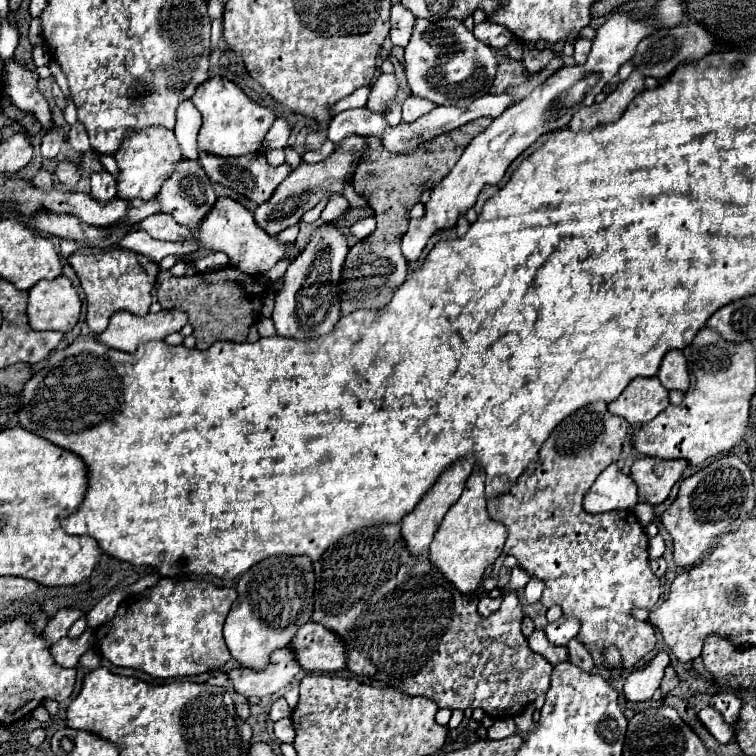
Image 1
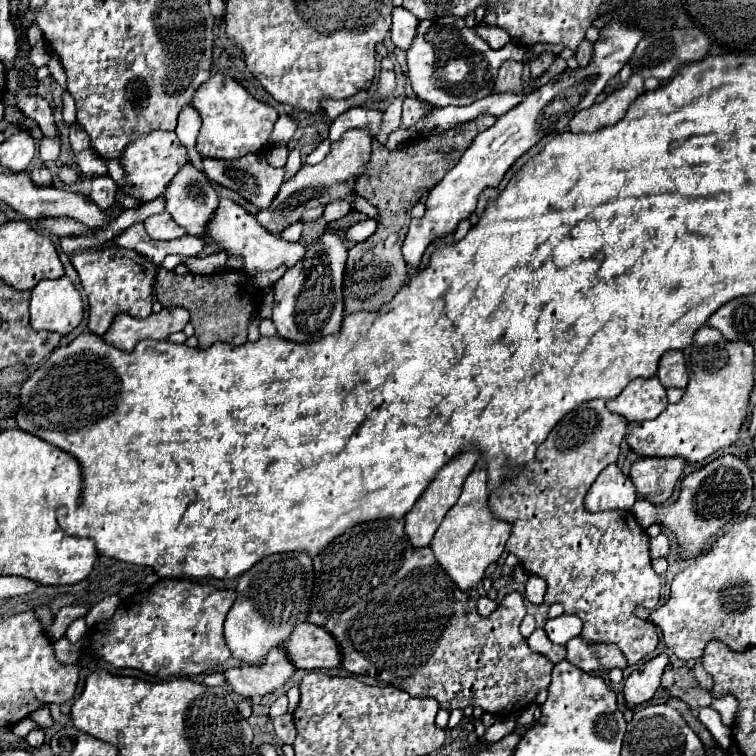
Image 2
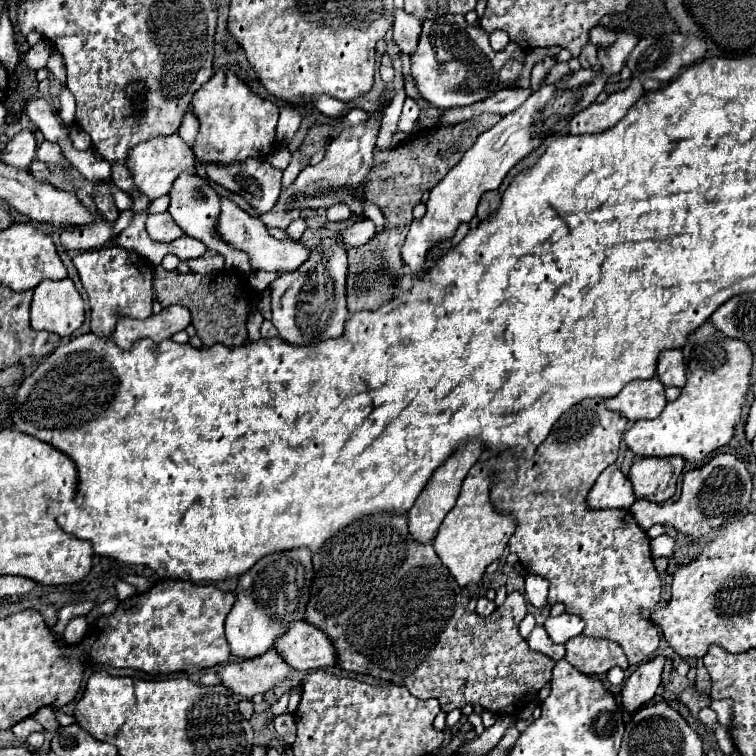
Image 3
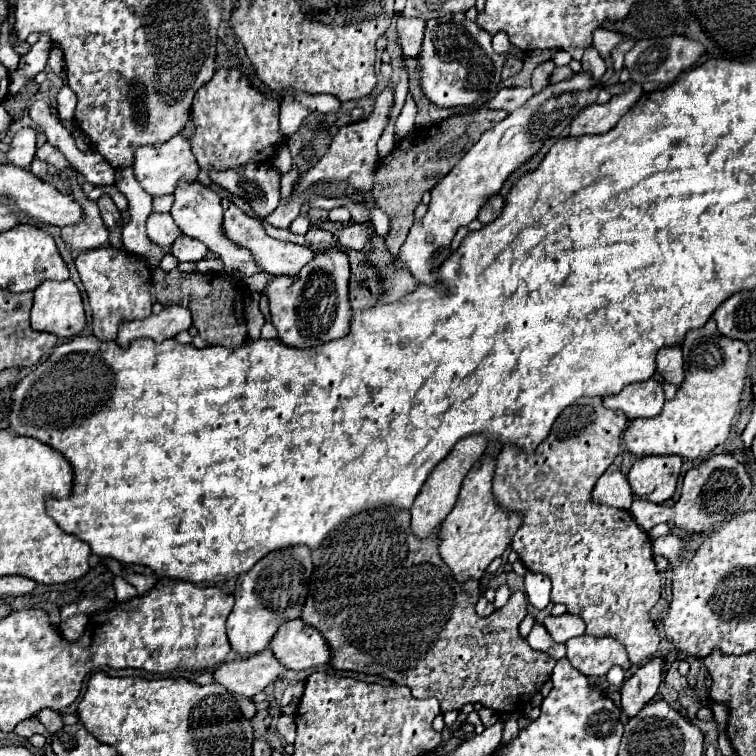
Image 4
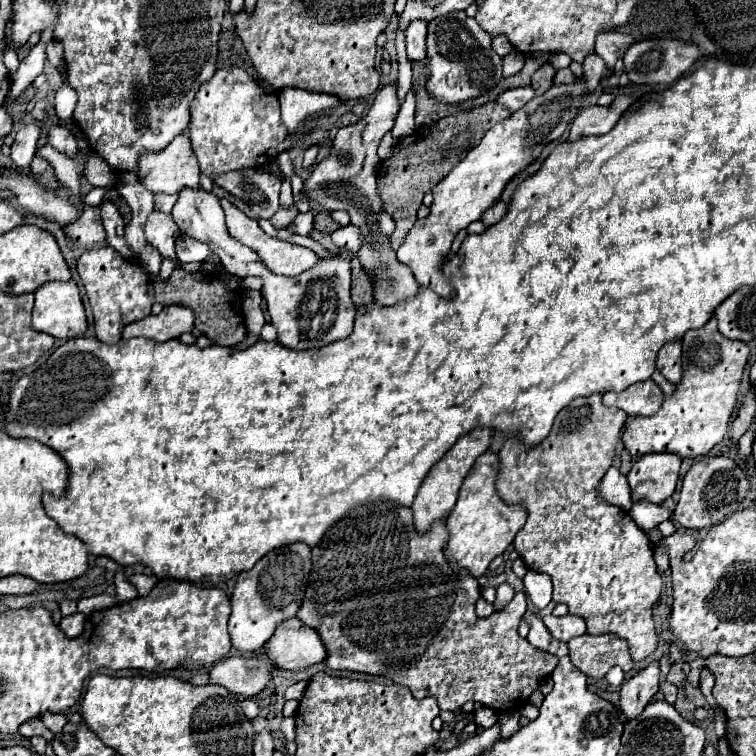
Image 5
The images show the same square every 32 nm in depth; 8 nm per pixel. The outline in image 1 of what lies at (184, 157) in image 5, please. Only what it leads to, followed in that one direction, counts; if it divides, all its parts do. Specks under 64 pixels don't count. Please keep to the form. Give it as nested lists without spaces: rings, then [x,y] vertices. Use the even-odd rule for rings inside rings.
[[[150,126],[140,132],[132,132],[122,148],[116,152],[116,162],[120,168],[118,176],[118,196],[120,198],[142,198],[142,200],[152,200],[156,192],[160,192],[164,180],[168,174],[174,172],[176,164],[184,160],[176,136],[172,130],[160,128],[160,126]]]

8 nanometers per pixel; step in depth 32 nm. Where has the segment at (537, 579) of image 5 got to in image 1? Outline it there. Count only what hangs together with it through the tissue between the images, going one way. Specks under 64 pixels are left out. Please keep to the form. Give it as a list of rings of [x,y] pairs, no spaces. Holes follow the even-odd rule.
[[[530,578],[530,582],[524,588],[524,600],[530,602],[530,604],[538,602],[540,596],[542,596],[542,590],[544,590],[544,582],[536,580],[536,578]]]

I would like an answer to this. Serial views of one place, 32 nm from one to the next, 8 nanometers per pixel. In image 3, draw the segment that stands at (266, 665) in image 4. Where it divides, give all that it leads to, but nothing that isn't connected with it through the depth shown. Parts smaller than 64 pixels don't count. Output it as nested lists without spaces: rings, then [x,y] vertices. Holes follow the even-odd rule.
[[[268,650],[256,660],[242,660],[222,666],[218,670],[218,678],[234,694],[252,698],[254,694],[264,694],[272,686],[284,682],[288,672],[290,666],[276,654],[276,650]]]

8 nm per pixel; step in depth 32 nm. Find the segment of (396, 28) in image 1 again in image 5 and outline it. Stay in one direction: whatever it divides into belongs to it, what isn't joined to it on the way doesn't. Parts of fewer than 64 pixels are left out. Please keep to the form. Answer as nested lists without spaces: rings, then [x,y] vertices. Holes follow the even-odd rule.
[[[414,20],[406,30],[406,50],[408,58],[424,64],[424,36],[428,34],[428,22]]]

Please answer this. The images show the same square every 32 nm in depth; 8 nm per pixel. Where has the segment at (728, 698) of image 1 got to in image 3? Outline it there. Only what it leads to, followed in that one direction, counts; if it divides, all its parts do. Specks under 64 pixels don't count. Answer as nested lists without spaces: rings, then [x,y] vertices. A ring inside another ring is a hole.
[[[712,700],[710,708],[716,712],[718,722],[728,728],[732,722],[732,700]]]

